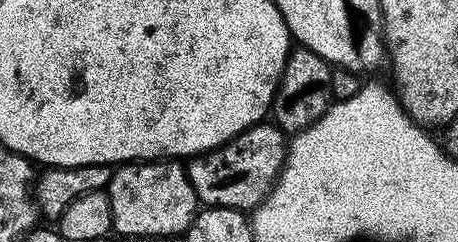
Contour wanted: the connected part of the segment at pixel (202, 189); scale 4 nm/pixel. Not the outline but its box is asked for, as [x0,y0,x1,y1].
[185,121,287,213]

